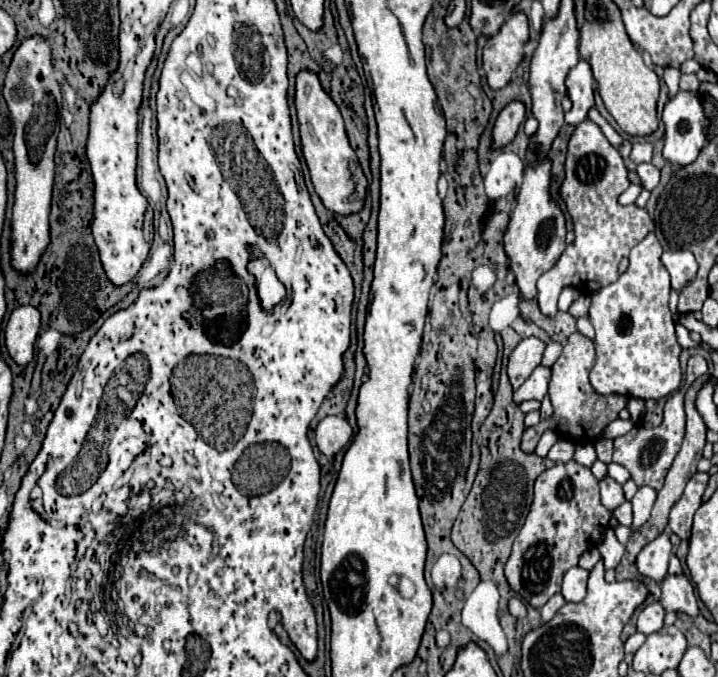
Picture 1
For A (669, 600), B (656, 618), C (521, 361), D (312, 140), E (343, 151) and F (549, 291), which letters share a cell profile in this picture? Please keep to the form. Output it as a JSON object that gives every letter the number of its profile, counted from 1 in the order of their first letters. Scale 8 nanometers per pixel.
{"A":1,"B":2,"C":3,"D":4,"E":4,"F":5}

